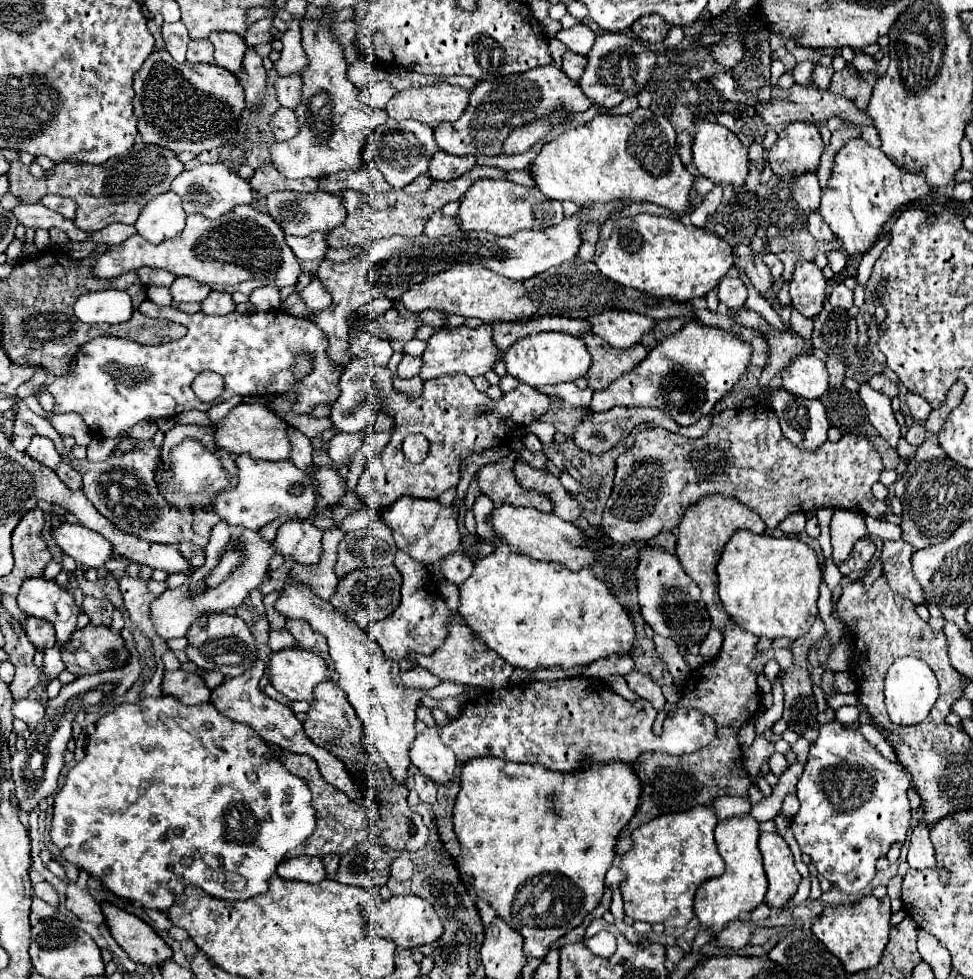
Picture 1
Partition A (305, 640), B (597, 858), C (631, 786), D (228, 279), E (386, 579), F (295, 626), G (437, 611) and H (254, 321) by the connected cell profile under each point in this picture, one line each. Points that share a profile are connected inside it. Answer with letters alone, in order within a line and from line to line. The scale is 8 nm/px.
A F
B C
D
E
G
H

